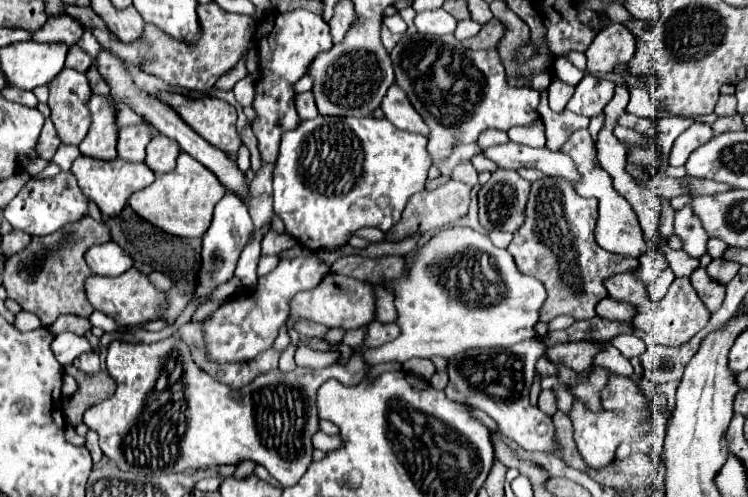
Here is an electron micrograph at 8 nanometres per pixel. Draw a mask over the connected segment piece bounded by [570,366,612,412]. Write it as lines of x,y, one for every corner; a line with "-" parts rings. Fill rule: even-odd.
596,366
590,376
584,382
578,382
576,386
570,388
572,396
578,398
590,412
602,412
602,400
600,400
600,392
604,390
604,386
610,380
610,370
608,368
600,368

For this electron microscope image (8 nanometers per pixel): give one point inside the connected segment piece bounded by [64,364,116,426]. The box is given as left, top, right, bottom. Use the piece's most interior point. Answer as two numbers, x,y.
91,389

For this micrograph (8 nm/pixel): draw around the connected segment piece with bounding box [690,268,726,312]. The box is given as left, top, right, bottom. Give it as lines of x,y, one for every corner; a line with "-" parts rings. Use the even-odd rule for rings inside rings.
696,268
690,274
690,282
692,282
692,286
696,288
700,300
706,304
706,308
710,312
716,312
722,306
724,296
726,296
726,286
724,284
718,284
716,280
712,280
708,276
706,268

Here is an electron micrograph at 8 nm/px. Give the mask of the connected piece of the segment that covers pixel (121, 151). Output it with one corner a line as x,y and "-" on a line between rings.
122,128
118,132
118,158
126,162
144,162
144,148
152,140
144,128

